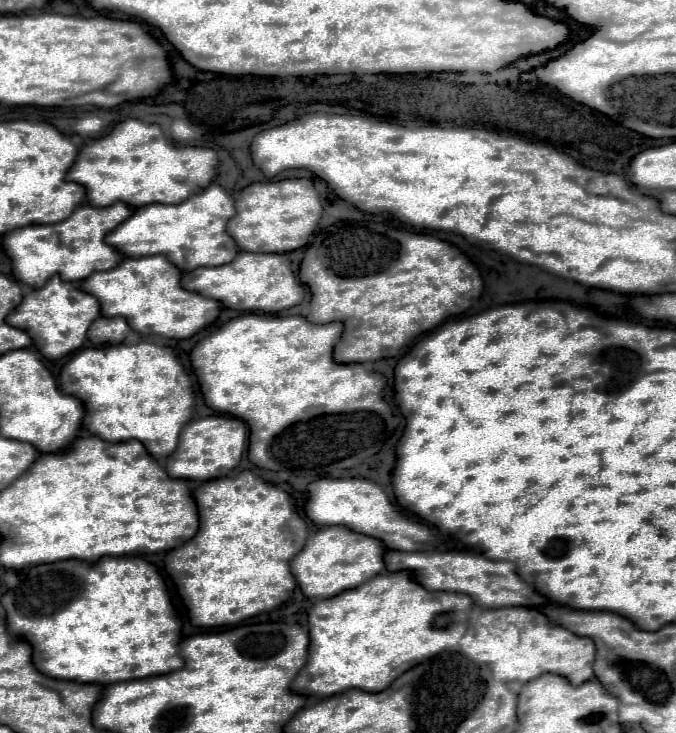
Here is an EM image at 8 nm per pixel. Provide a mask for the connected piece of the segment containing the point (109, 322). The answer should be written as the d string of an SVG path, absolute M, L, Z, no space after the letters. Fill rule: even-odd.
M98 317L88 329L88 339L94 345L104 345L104 343L116 345L116 343L124 341L128 331L130 331L130 327L124 321L124 317L110 317L110 319Z

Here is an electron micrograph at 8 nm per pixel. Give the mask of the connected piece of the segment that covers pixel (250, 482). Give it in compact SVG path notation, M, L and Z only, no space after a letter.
M242 471L236 477L220 477L200 485L194 491L194 499L198 503L200 529L194 539L172 549L166 557L166 569L188 609L190 623L196 623L198 627L238 625L240 621L270 611L290 599L296 589L290 561L304 547L308 537L308 525L298 515L294 497L278 485L266 483L252 471Z

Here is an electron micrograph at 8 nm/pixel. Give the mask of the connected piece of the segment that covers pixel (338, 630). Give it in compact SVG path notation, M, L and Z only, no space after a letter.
M384 571L356 589L346 589L336 597L318 599L308 613L310 649L308 661L292 683L292 691L300 695L328 697L346 689L362 689L370 693L384 691L396 677L414 665L452 649L466 633L468 617L474 601L464 593L426 591L412 575L412 571Z

